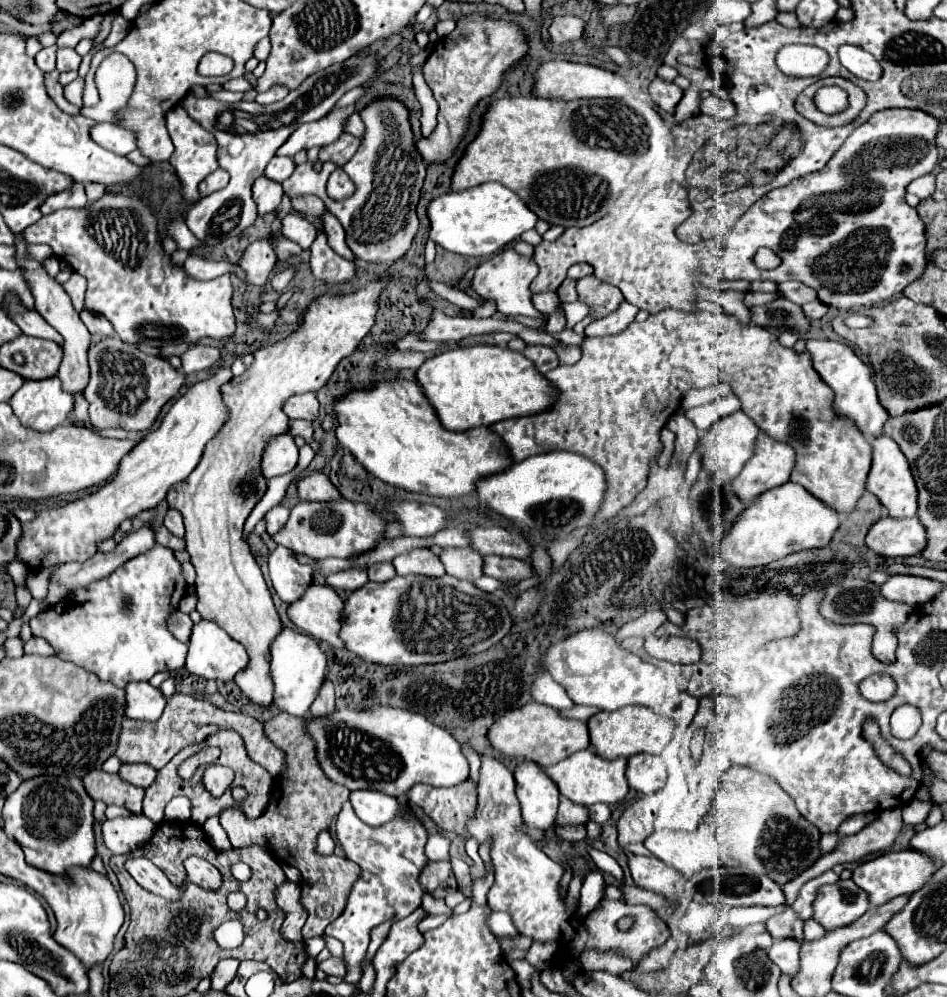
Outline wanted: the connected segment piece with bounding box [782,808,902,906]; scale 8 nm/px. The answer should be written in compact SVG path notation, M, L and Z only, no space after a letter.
M896 808L896 810L880 812L880 816L878 816L872 824L868 824L866 828L862 828L858 834L852 834L852 836L840 836L840 842L838 842L838 846L836 846L832 852L822 854L822 856L820 856L820 858L818 858L818 860L808 868L808 870L804 870L804 874L796 876L792 882L788 882L788 884L784 884L784 886L782 886L784 896L786 896L786 904L790 906L790 904L796 900L796 896L798 896L798 892L800 892L802 884L806 884L808 880L812 880L812 878L820 876L820 874L822 874L822 872L826 872L826 870L832 870L832 866L836 866L836 864L860 862L860 860L864 860L868 854L872 854L872 852L880 852L880 850L884 850L884 848L892 846L892 842L894 842L894 838L898 836L900 828L902 828L902 814L900 814L900 808Z

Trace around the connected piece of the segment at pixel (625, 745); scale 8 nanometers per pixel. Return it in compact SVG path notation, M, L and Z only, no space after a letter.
M624 706L614 712L598 712L588 720L588 730L594 752L606 760L614 760L618 756L628 758L640 752L660 754L674 736L672 722L646 706Z

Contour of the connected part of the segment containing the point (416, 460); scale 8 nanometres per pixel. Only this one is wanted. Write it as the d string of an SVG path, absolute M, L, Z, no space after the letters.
M406 378L380 380L372 388L350 390L334 402L336 438L382 482L430 496L474 494L476 480L512 464L506 444L490 428L450 432L440 426L420 386Z

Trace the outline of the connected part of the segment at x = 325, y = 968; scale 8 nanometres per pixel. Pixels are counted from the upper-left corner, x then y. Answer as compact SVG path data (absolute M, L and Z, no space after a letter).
M328 958L324 962L318 962L316 968L322 970L322 972L326 972L328 976L340 976L340 978L344 978L344 974L346 974L344 962L340 958Z

